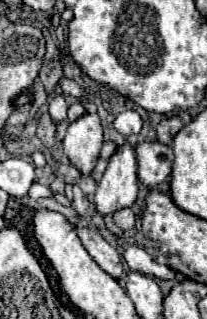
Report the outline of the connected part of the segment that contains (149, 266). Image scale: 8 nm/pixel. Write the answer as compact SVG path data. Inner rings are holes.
M133 245L133 247L127 247L123 251L123 259L125 263L129 265L131 271L139 271L139 273L145 273L145 275L153 275L153 277L159 277L159 279L173 279L173 271L167 267L167 265L159 265L157 261L153 261L145 249Z

